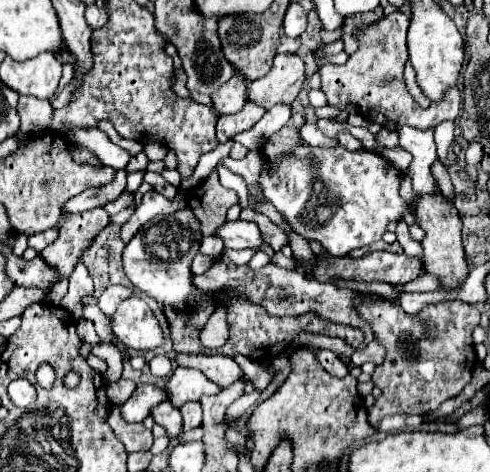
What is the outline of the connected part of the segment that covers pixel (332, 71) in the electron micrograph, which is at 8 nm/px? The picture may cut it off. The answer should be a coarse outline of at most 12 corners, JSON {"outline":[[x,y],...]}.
{"outline":[[406,16],[354,32],[342,66],[320,66],[330,106],[354,102],[388,130],[460,116],[456,88],[422,110],[402,80]]}

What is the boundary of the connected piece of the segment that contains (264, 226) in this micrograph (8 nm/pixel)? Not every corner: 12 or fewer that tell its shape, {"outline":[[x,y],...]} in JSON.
{"outline":[[242,208],[240,218],[258,224],[264,242],[276,252],[290,244],[288,236],[264,214]]}

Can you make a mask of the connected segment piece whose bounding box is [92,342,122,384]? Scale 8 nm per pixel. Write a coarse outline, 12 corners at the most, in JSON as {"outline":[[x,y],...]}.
{"outline":[[100,342],[92,354],[108,362],[104,378],[114,384],[122,374],[122,356]]}

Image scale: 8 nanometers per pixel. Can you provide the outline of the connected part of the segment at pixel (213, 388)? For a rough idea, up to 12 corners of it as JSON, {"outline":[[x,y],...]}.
{"outline":[[178,366],[166,384],[176,408],[218,394],[200,370]]}

